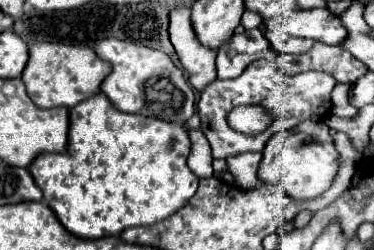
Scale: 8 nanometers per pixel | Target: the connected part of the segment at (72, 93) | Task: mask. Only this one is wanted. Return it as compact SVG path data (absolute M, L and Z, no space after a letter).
M34 43L28 47L28 61L23 71L23 83L27 95L37 107L73 107L83 99L99 93L103 79L109 75L111 65L95 55L89 47L66 43Z

